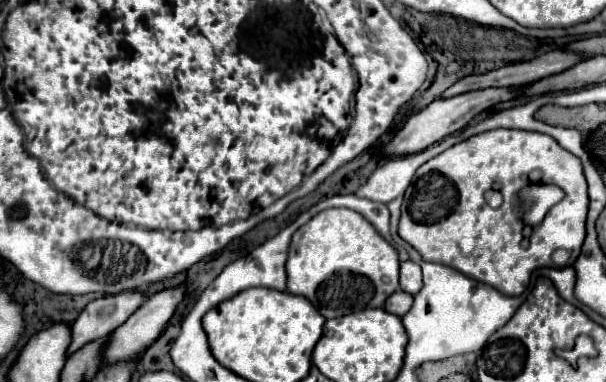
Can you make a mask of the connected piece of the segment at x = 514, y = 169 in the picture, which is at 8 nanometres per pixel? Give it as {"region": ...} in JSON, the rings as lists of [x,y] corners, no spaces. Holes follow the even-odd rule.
{"region":[[[492,129],[486,133],[480,133],[476,137],[470,137],[466,141],[460,141],[440,155],[432,157],[428,163],[424,163],[410,187],[406,189],[404,203],[402,203],[402,217],[398,225],[398,235],[410,243],[424,261],[430,263],[442,263],[448,265],[476,281],[482,281],[494,289],[498,289],[504,295],[522,295],[528,289],[528,277],[538,267],[552,267],[552,253],[556,249],[570,251],[568,265],[572,265],[580,253],[580,247],[584,243],[586,235],[586,213],[588,213],[588,185],[582,173],[580,159],[572,153],[564,151],[552,137],[544,133],[532,133],[532,131],[514,131],[514,129]],[[532,169],[542,171],[542,179],[550,185],[556,185],[564,191],[564,199],[556,203],[548,215],[542,219],[540,225],[534,227],[534,233],[530,237],[522,235],[524,229],[524,207],[518,201],[518,193],[528,183],[528,173]],[[492,183],[502,185],[502,197],[504,203],[498,209],[492,209],[484,193],[492,187]]]}

